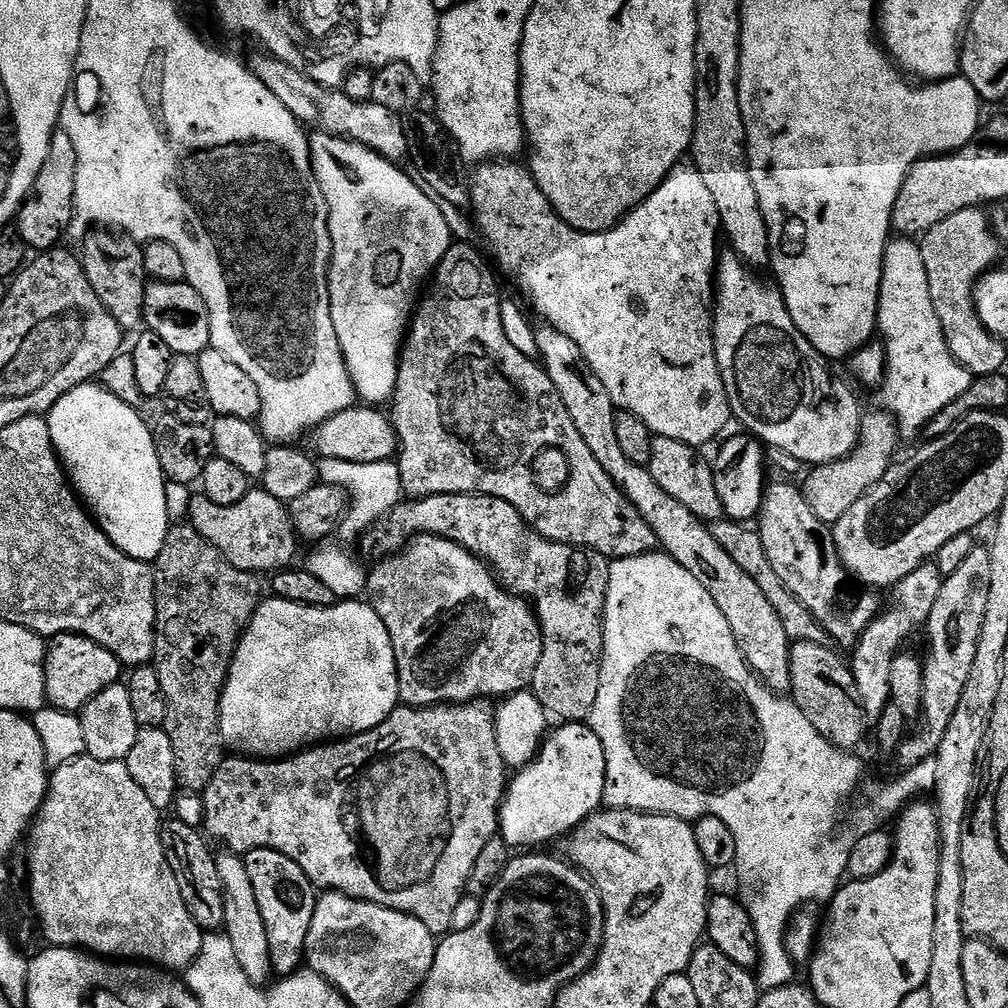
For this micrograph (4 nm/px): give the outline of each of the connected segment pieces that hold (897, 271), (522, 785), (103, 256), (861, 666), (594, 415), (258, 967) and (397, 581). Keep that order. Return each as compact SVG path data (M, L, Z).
M892 238L888 241L884 251L884 273L876 319L879 335L884 335L882 343L888 359L884 382L878 389L879 407L896 419L896 426L905 437L912 436L924 429L934 414L938 414L938 410L946 410L954 398L962 398L962 394L970 390L974 379L972 373L954 358L944 337L942 322L938 322L938 314L934 314L934 302L930 302L930 288L926 282L926 266L922 263L920 246L915 239Z
M564 722L559 727L560 729L556 733L553 731L541 745L536 760L519 769L511 777L500 812L499 830L499 835L509 849L532 850L537 846L544 846L540 844L550 843L551 840L559 841L604 804L606 754L602 750L598 734L594 734L592 727L584 722Z
M96 230L83 237L84 256L82 263L84 273L102 302L102 306L114 318L114 322L125 330L139 329L144 319L144 250L132 237L113 234L108 230Z
M929 562L918 566L914 574L906 574L902 582L891 589L892 605L885 607L880 615L872 621L872 625L860 635L860 641L851 649L850 667L854 674L854 686L858 686L858 698L869 721L877 722L882 712L892 703L890 690L890 669L894 658L900 655L904 644L916 631L923 629L930 618L930 610L934 610L934 602L938 602L938 594L942 594L944 580L936 569L935 563Z
M540 326L535 329L536 342L540 355L539 363L548 373L550 382L554 382L554 390L562 398L562 406L566 406L566 414L574 422L574 430L582 434L586 441L586 447L594 458L598 458L602 470L614 478L618 490L626 494L626 498L646 518L646 526L654 530L657 545L678 562L698 583L706 589L706 594L714 598L714 606L722 610L722 618L730 622L730 630L734 634L734 642L742 650L744 660L752 673L767 686L771 692L788 694L792 690L792 678L790 676L790 654L793 641L789 640L786 629L782 626L782 618L778 618L778 610L770 606L770 598L762 594L758 582L718 546L718 540L714 538L711 527L705 521L699 520L686 506L680 502L674 502L660 486L654 482L654 478L648 473L643 464L630 462L622 445L618 442L618 430L616 429L617 407L613 404L610 394L606 394L606 386L590 370L586 358L582 358L582 350L570 342L570 338L557 331L556 328Z
M227 850L221 853L216 856L216 865L218 878L222 878L222 894L226 902L223 931L226 933L228 947L231 948L234 958L238 958L238 966L246 970L246 978L252 984L267 985L273 979L274 973L270 958L270 938L266 938L264 908L258 902L254 882L250 882L250 874L246 871L243 855Z
M413 536L399 552L383 559L376 569L366 576L366 600L372 609L386 622L390 642L394 646L394 658L398 670L398 690L400 704L409 708L432 708L435 704L470 704L473 700L488 700L492 696L507 698L515 692L525 691L531 685L532 675L536 672L538 662L544 649L544 635L540 621L536 619L533 605L529 601L513 594L507 587L495 580L493 569L473 552L467 552L462 546L450 542L441 536Z

